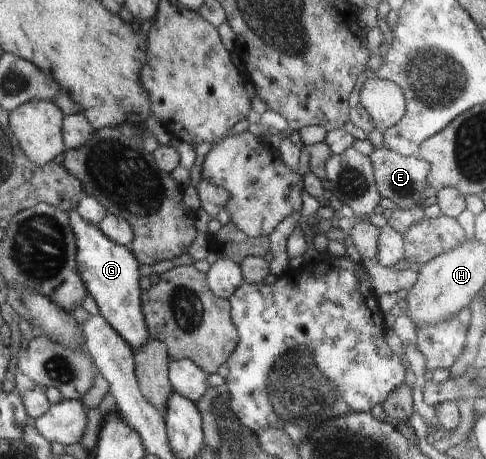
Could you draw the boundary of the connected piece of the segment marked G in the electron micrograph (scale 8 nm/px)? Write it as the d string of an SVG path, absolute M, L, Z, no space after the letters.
M77 209L70 210L67 215L70 218L70 226L76 235L78 247L76 260L87 293L91 294L106 322L133 350L138 350L140 346L146 344L146 340L149 338L141 309L142 291L139 285L141 277L138 271L139 262L130 248L120 246L110 240L98 225L86 222L78 214Z

